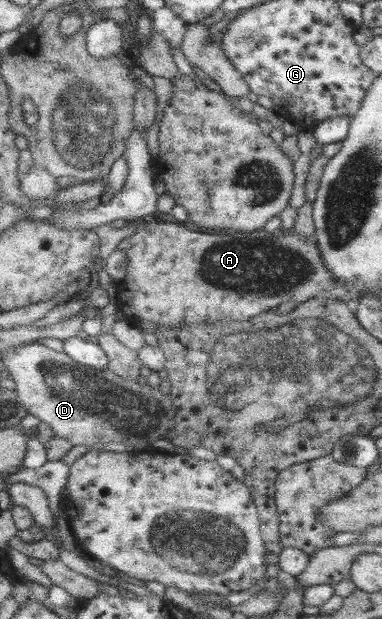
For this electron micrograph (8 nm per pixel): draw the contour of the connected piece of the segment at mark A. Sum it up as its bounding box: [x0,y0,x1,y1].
[117,221,340,335]

